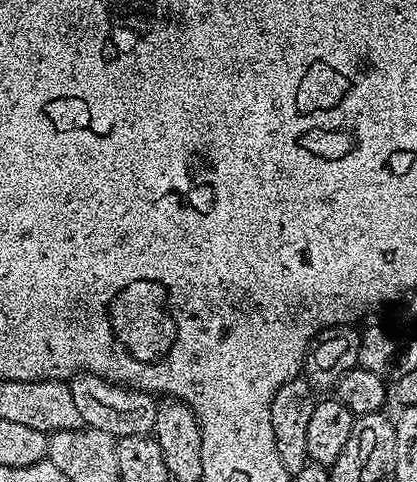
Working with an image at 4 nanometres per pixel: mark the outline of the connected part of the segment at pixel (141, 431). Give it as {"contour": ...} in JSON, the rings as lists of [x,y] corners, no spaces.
{"contour":[[[80,373],[70,380],[73,401],[77,404],[77,413],[86,426],[101,429],[116,440],[138,435],[151,435],[155,430],[159,403],[149,391],[139,391],[135,387],[124,387],[122,383],[113,383],[100,375]]]}

